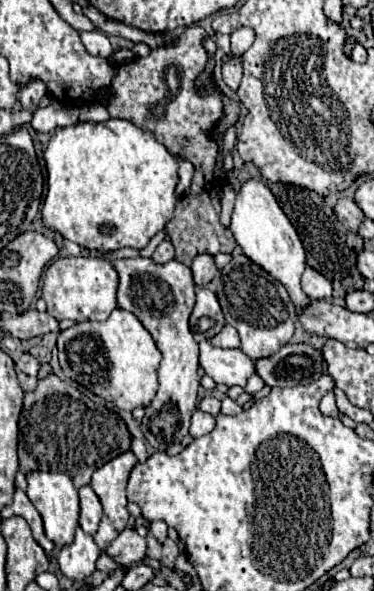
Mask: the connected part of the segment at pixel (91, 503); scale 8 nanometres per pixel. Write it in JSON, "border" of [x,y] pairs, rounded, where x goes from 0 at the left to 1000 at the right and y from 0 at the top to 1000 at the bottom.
{"border":[[[222,822],[211,826],[211,843],[217,843],[217,873],[211,873],[211,890],[233,900],[233,904],[254,904],[265,880],[270,880],[270,849],[259,843],[259,836],[243,829],[243,822]]]}

